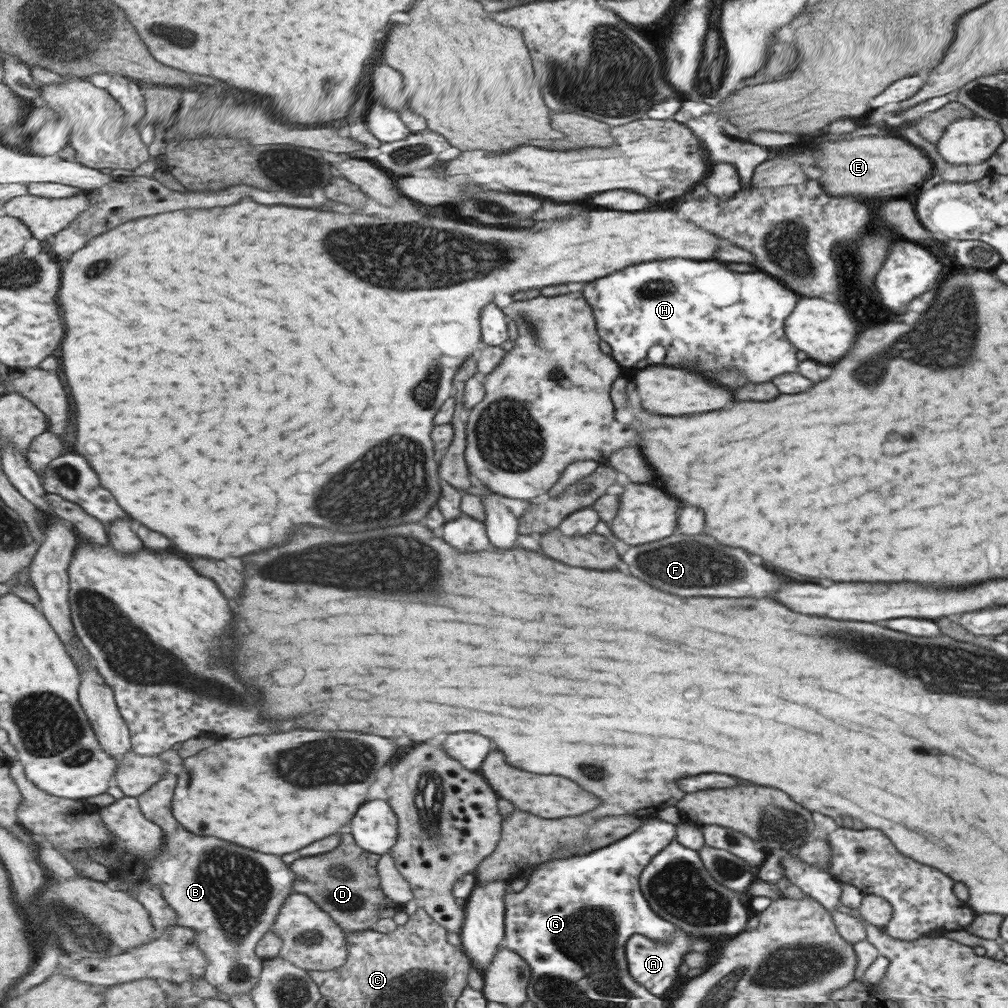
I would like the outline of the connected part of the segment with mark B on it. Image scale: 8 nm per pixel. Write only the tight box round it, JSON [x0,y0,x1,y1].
[140,773,297,996]

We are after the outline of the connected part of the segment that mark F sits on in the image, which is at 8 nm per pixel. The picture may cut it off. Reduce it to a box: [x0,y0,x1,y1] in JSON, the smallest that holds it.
[620,533,785,598]

